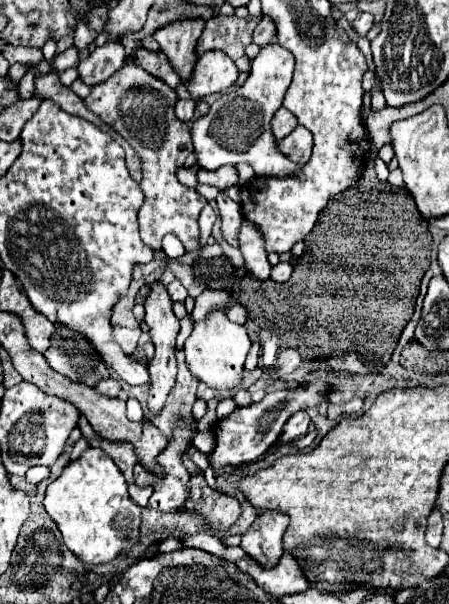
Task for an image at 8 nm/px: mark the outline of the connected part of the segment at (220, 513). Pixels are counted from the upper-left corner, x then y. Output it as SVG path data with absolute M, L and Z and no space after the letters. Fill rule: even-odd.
M197 471L195 475L191 475L189 499L177 511L199 515L213 531L227 533L229 527L239 519L241 505L237 499L213 491L205 481L203 471Z

